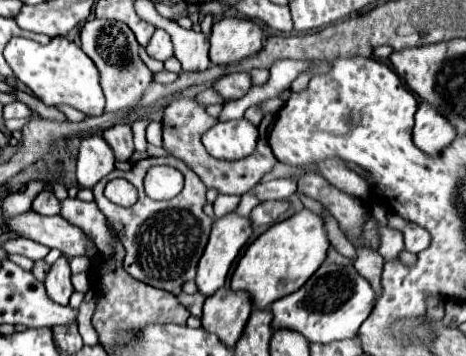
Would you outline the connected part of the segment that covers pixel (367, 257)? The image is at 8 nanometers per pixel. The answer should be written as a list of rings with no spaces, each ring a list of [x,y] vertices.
[[[368,248],[358,250],[358,260],[356,260],[354,268],[362,278],[366,278],[370,282],[372,290],[376,292],[376,300],[382,296],[382,284],[380,284],[382,266],[384,266],[384,258],[378,252],[368,250]]]

